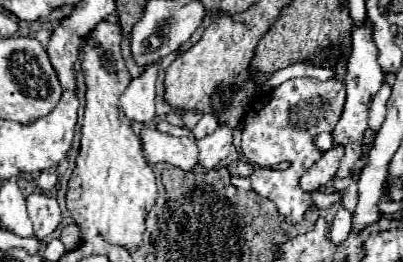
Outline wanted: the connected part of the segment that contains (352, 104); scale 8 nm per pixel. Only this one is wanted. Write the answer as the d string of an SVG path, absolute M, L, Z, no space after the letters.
M369 18L363 20L363 24L353 26L353 54L349 58L349 66L347 66L347 76L345 76L345 86L347 86L347 102L341 114L341 120L337 122L333 134L335 144L347 146L351 142L355 142L357 138L363 136L363 132L369 128L367 126L367 114L369 114L369 106L371 100L375 96L375 92L379 92L381 84L385 80L385 72L381 70L379 62L377 62L377 46L373 40L373 24Z

